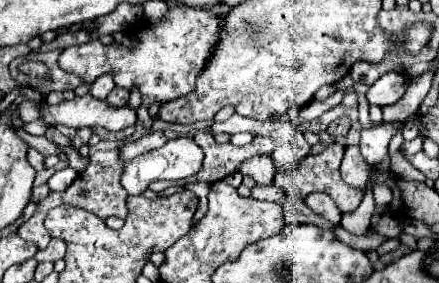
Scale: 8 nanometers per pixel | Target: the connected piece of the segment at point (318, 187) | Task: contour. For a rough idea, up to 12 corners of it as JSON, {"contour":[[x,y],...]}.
{"contour":[[333,143],[299,169],[279,171],[275,185],[293,199],[321,191],[341,213],[359,207],[363,191],[343,183],[345,153]]}

